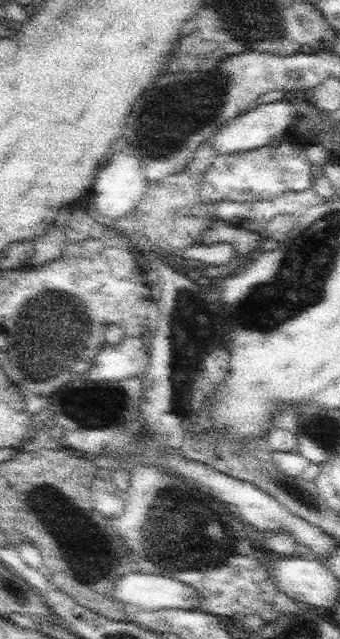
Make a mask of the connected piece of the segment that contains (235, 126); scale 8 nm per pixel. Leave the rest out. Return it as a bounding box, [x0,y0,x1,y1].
[212,100,297,154]

